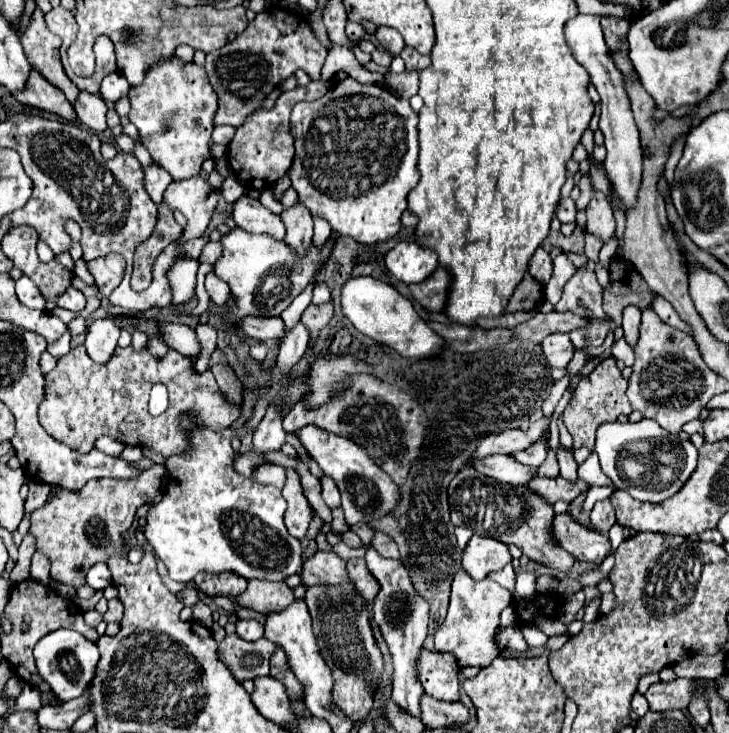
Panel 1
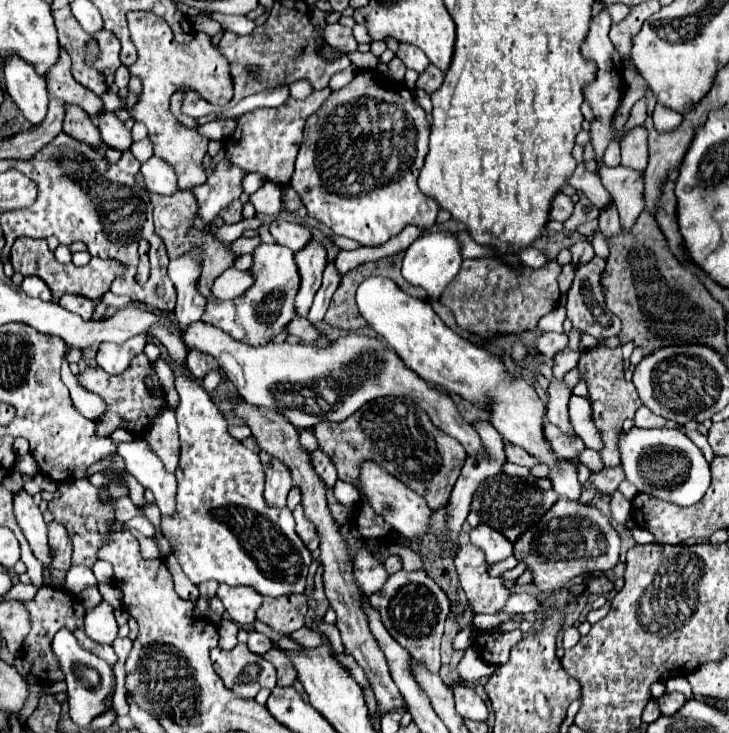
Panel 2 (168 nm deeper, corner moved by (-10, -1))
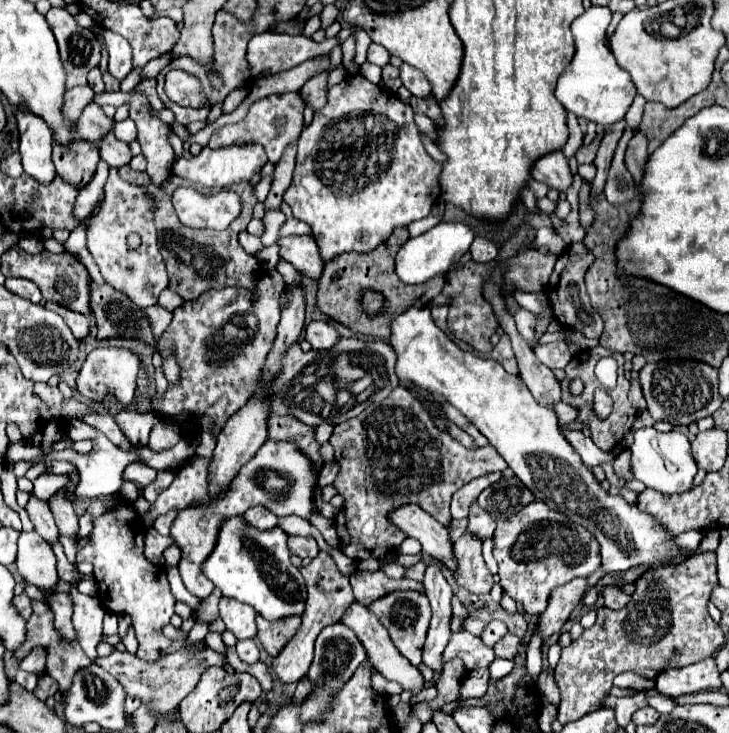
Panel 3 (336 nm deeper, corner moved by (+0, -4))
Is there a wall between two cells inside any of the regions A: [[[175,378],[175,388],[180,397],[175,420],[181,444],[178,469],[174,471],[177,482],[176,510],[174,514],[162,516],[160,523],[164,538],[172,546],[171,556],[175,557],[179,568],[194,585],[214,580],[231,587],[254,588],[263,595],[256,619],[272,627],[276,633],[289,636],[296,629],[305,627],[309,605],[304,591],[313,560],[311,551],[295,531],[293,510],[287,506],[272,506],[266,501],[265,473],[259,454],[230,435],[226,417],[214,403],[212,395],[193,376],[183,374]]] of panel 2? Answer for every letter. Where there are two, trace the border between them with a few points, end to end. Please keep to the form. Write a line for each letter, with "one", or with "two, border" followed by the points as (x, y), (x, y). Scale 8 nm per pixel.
A: two, border (303, 594), (298, 592), (280, 596), (263, 596)

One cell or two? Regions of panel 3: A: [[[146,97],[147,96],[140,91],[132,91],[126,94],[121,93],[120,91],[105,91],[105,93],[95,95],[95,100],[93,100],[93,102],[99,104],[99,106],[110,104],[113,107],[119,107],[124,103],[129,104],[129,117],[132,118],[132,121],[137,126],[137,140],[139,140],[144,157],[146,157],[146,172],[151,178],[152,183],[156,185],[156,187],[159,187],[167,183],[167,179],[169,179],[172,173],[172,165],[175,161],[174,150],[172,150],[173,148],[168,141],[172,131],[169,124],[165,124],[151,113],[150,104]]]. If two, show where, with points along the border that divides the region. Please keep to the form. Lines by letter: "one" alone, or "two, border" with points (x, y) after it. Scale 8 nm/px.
A: one

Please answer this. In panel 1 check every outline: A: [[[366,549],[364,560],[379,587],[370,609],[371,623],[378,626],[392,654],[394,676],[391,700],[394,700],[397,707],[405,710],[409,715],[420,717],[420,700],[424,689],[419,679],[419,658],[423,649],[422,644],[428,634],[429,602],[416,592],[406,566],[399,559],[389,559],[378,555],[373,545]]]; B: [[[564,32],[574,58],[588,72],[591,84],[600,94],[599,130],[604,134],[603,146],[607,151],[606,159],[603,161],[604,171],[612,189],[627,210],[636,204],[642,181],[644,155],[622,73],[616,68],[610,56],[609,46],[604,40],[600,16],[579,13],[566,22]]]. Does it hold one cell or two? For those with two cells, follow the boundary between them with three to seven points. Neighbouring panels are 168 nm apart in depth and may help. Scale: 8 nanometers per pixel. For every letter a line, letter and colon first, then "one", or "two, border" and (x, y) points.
A: one
B: one

